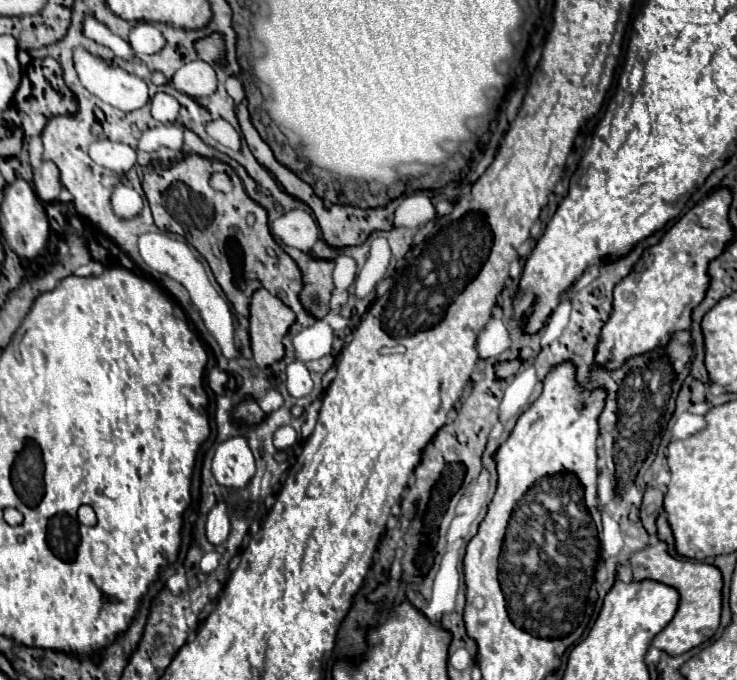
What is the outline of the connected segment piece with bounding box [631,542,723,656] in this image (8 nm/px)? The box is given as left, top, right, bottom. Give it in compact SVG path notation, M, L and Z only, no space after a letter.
M651 542L643 550L637 550L631 556L633 580L655 580L667 584L679 592L679 608L673 620L653 638L653 646L663 650L669 656L679 656L703 642L707 642L719 628L721 618L721 572L715 566L703 562L689 562L681 558L673 558L667 554L665 542Z

